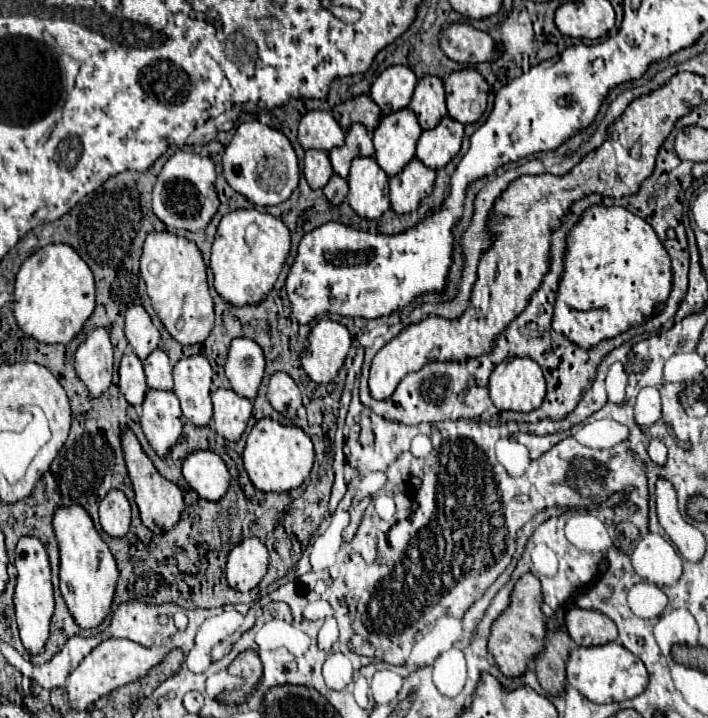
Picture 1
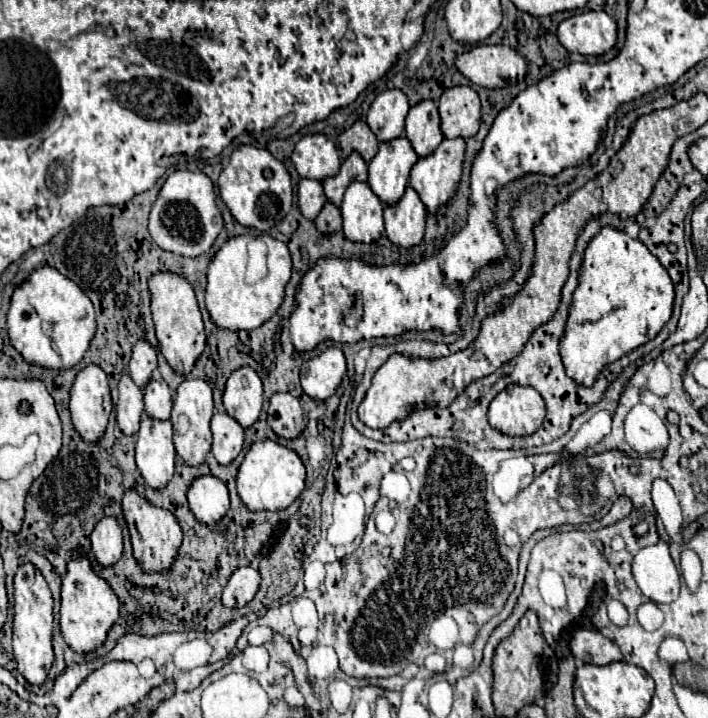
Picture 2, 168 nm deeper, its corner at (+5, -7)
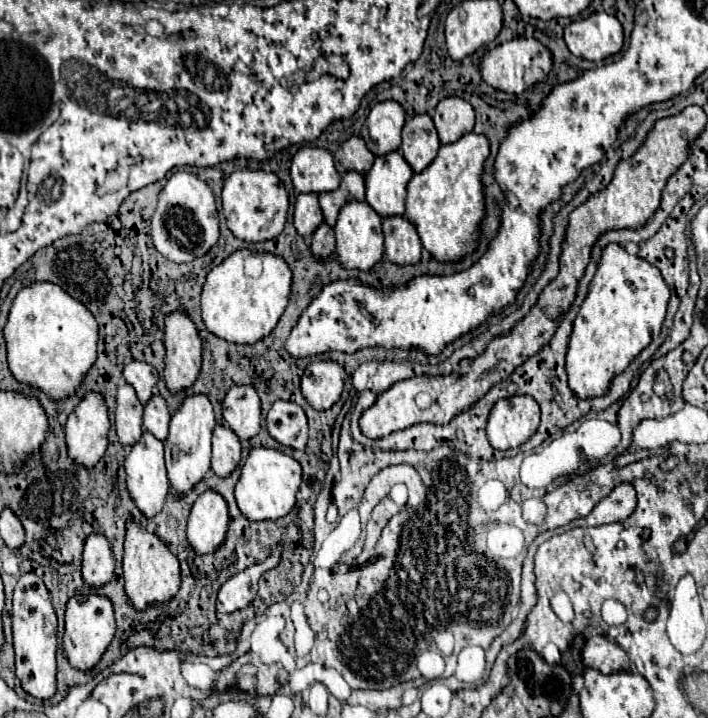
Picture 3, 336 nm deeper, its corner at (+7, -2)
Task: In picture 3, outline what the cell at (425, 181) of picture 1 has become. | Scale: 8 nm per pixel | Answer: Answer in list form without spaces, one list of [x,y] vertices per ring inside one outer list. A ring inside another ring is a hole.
[[[385,217],[385,257],[395,265],[415,265],[421,261],[421,239],[405,217]]]

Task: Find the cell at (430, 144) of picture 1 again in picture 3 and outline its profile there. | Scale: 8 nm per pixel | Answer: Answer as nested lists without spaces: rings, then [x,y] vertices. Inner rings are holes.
[[[467,133],[459,141],[443,145],[435,161],[413,175],[407,187],[405,217],[415,225],[423,249],[441,263],[457,263],[477,249],[479,225],[485,217],[483,163],[491,153],[485,135]]]

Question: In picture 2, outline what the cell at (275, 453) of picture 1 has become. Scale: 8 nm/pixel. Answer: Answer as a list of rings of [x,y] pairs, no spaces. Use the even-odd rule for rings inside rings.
[[[273,440],[255,442],[245,454],[239,474],[237,492],[249,510],[283,510],[287,508],[305,486],[305,466],[295,450],[289,450]]]

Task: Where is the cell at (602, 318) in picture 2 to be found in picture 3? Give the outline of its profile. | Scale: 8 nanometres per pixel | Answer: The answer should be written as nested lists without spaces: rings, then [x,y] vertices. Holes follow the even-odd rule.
[[[607,245],[589,285],[587,299],[575,317],[567,349],[565,369],[569,387],[579,399],[605,395],[613,377],[623,373],[641,349],[661,333],[669,297],[671,291],[657,267],[637,255],[629,255],[619,245]]]

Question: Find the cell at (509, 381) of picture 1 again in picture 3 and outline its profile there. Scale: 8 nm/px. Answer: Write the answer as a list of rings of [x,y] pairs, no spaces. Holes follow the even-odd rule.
[[[533,397],[501,399],[489,413],[487,439],[493,449],[507,451],[523,445],[539,427],[539,405]]]

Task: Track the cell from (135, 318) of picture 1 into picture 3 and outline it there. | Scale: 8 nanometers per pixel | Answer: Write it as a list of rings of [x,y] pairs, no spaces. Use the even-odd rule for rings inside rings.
[[[131,361],[129,365],[125,365],[123,369],[123,377],[125,381],[135,389],[137,399],[145,405],[151,395],[153,395],[153,387],[159,381],[159,375],[155,371],[155,367],[151,367],[149,363],[143,361]]]

